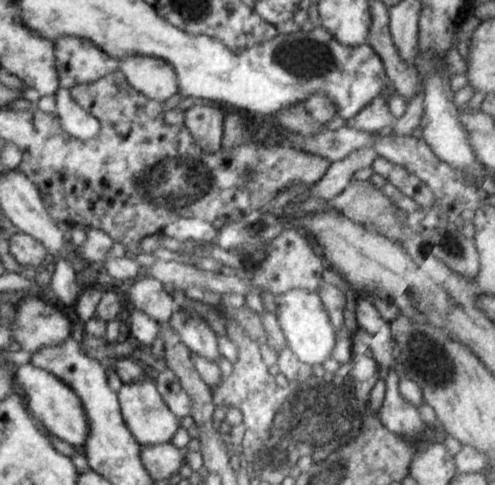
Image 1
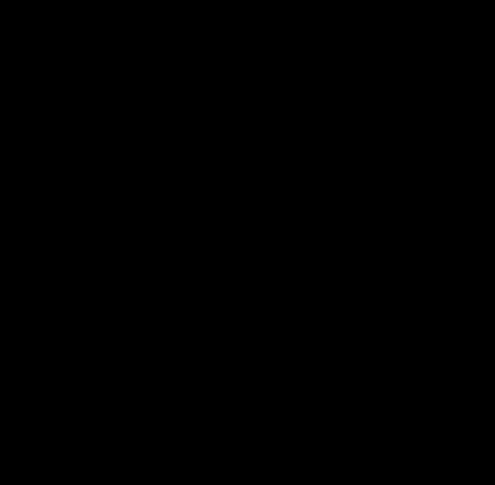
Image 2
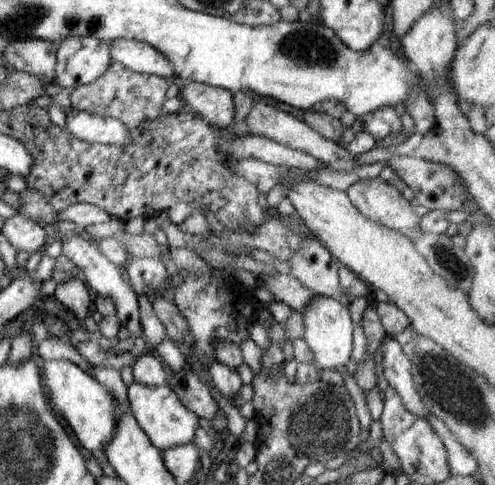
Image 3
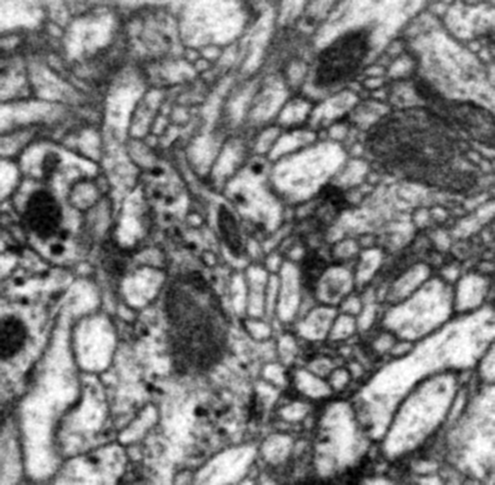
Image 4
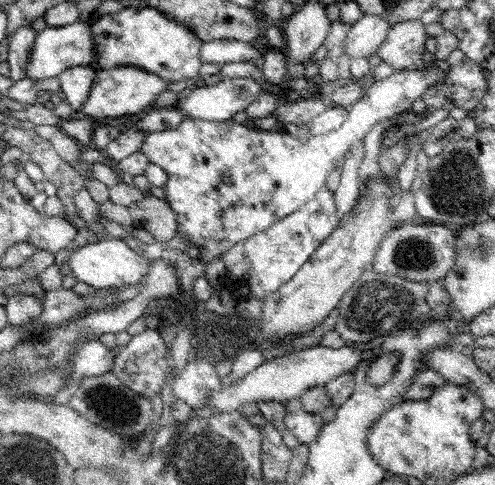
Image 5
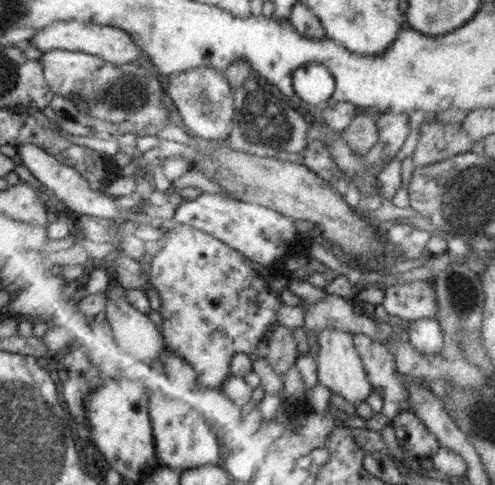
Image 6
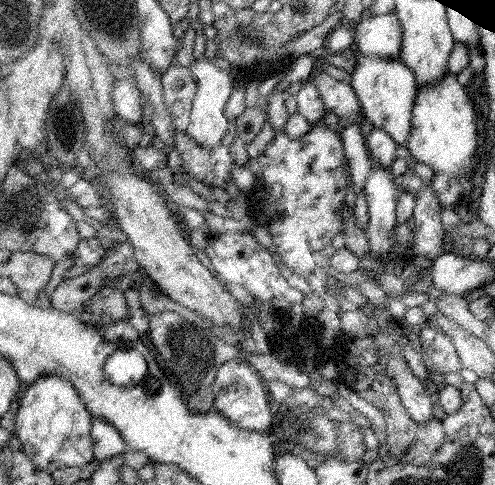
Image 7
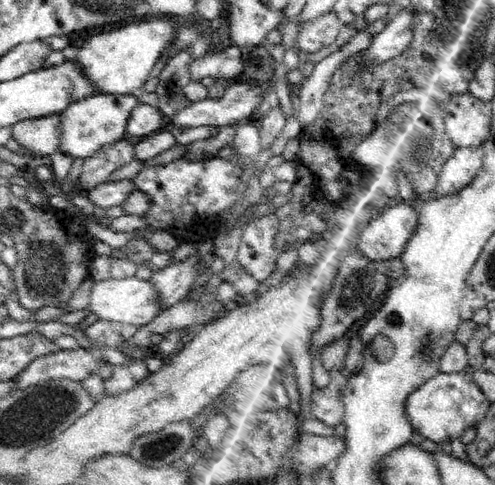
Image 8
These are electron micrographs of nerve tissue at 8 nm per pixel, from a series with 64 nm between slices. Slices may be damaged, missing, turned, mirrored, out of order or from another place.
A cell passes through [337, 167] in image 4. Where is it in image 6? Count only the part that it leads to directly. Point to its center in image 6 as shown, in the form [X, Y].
[340, 368]

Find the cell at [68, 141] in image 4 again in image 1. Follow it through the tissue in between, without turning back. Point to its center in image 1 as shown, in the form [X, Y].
[376, 115]

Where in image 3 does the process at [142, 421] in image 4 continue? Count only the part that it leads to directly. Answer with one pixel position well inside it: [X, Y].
[96, 130]

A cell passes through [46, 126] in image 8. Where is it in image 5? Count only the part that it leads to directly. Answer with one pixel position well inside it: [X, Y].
[75, 83]

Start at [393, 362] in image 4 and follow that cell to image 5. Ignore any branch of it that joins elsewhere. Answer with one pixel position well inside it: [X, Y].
[54, 50]

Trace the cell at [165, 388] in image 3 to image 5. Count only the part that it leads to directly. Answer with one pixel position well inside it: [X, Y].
[125, 90]

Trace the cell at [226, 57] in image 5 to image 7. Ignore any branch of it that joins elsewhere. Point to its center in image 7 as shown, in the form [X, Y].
[428, 234]

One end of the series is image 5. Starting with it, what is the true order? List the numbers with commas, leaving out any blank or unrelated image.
5, 6, 7, 8, 3, 1, 4

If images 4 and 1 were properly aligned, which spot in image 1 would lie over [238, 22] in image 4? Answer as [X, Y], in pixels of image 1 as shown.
[490, 262]

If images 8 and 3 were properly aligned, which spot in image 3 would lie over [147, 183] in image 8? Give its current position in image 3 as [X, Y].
[213, 354]

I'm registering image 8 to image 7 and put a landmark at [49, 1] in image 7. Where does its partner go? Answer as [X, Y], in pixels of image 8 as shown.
[29, 479]

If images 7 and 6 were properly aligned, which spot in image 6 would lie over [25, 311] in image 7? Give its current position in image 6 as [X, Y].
[425, 96]

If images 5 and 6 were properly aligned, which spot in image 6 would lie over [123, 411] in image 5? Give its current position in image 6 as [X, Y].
[462, 295]

